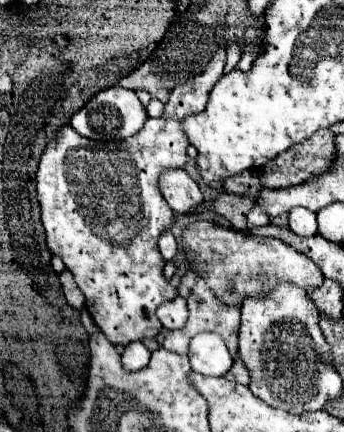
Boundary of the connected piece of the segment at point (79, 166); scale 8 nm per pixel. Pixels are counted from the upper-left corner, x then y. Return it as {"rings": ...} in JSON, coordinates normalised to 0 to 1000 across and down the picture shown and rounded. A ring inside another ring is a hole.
{"rings":[[[634,53],[622,63],[634,86],[634,118],[605,146],[599,164],[570,174],[558,188],[506,201],[477,248],[477,266],[459,275],[430,275],[413,303],[355,326],[267,326],[227,313],[203,289],[186,289],[180,299],[169,299],[116,363],[105,396],[105,442],[140,572],[151,590],[174,595],[192,623],[215,637],[233,674],[250,688],[250,715],[262,720],[285,762],[331,799],[372,799],[384,789],[407,789],[413,780],[453,780],[471,762],[471,748],[453,734],[453,715],[471,701],[517,688],[512,664],[494,655],[494,646],[477,641],[483,604],[459,581],[465,539],[488,535],[506,521],[506,488],[465,447],[459,410],[483,391],[535,391],[547,373],[541,340],[552,331],[523,294],[523,280],[547,262],[581,262],[593,252],[616,197],[651,174],[651,67],[651,53]]]}

